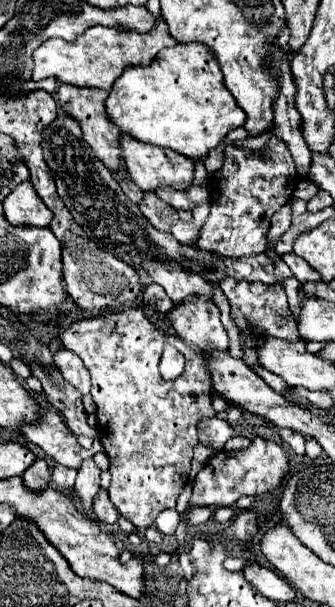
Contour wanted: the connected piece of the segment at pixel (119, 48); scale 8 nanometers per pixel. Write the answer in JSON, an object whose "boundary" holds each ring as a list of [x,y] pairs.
{"boundary":[[[158,18],[158,24],[148,34],[138,32],[122,32],[116,28],[94,26],[78,36],[74,42],[66,42],[62,38],[50,38],[42,42],[34,50],[34,70],[32,80],[40,82],[44,78],[54,78],[58,84],[72,84],[72,86],[94,86],[110,90],[112,82],[124,72],[130,64],[150,64],[158,50],[166,46],[178,44],[170,34],[164,20]]]}

